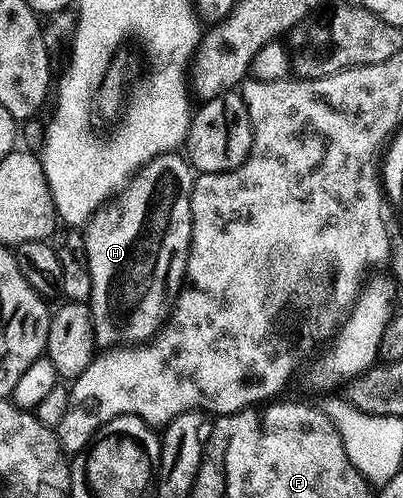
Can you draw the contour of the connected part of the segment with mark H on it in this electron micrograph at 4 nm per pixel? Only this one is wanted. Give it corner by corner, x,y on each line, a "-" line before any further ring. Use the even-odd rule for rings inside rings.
172,152
162,154
146,163
135,174
134,178
125,186
114,203
115,210
104,208
96,211
90,222
86,223
83,239
85,240
85,252
89,264
89,276
93,280
91,289
91,315
95,325
95,345
99,348
131,348
136,344
146,344
158,335
165,323
170,319
171,307
180,290
184,289
187,276
187,258
191,255
191,193
195,187
196,175
193,167
182,153

